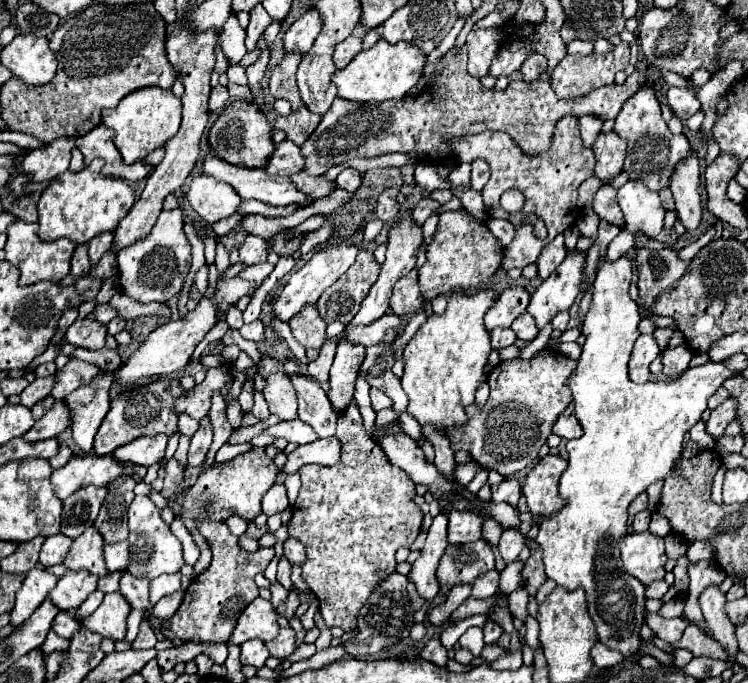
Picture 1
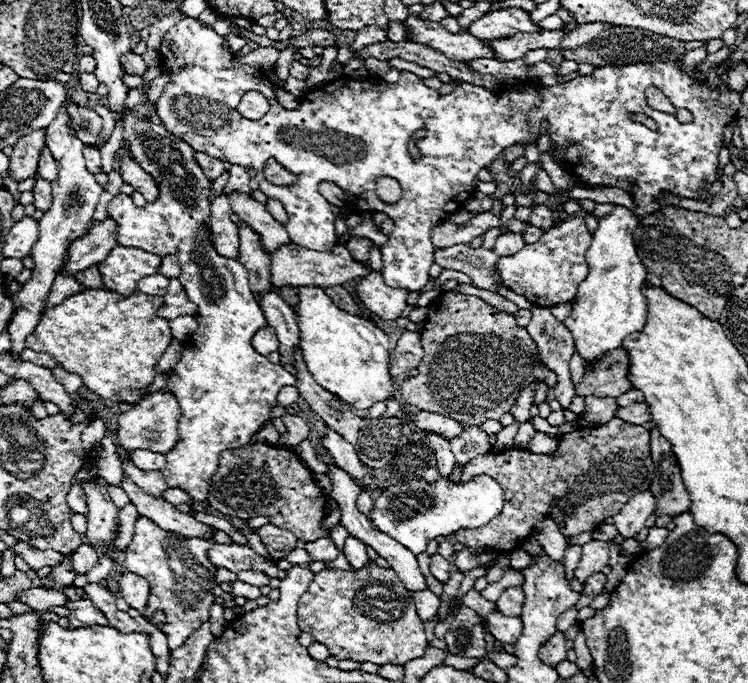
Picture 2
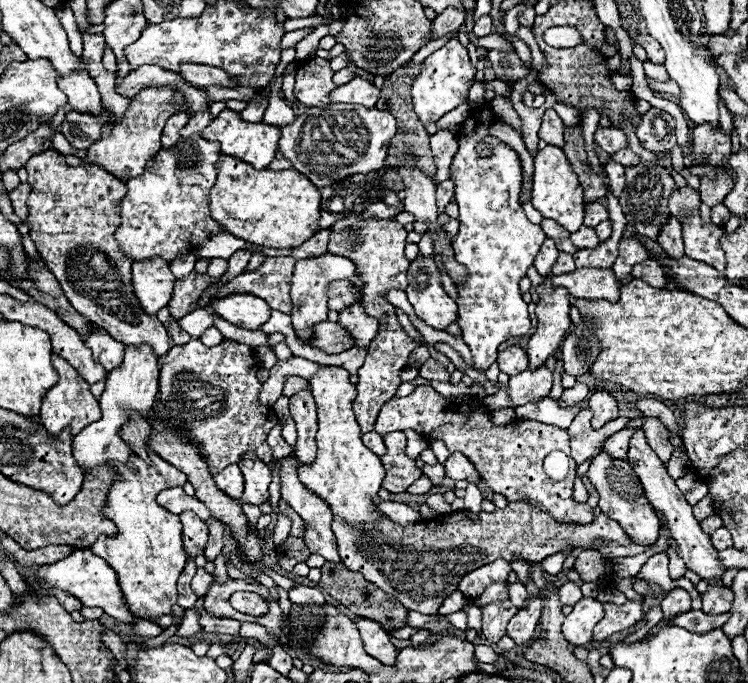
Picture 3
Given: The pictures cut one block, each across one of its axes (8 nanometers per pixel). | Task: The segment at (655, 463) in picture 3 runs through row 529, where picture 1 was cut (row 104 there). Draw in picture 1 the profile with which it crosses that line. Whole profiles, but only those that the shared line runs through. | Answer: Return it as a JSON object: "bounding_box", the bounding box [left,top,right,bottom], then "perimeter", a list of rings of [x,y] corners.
{"bounding_box":[666,88,700,120],"perimeter":[[[670,88],[666,100],[668,100],[668,106],[672,108],[674,116],[678,116],[680,120],[688,120],[690,116],[694,116],[700,110],[700,102],[694,96],[694,92],[684,90],[684,88]]]}

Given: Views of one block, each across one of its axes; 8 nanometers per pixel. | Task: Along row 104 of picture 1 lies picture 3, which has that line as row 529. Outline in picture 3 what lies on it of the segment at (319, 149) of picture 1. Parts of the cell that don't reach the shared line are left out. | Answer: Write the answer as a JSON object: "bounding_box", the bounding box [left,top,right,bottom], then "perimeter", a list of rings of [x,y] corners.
{"bounding_box":[332,502,630,616],"perimeter":[[[508,502],[504,510],[494,512],[450,512],[428,522],[416,522],[408,526],[394,524],[382,514],[380,524],[348,524],[334,516],[332,530],[338,540],[342,562],[352,572],[362,572],[366,580],[374,582],[384,592],[398,598],[408,610],[434,616],[454,590],[458,580],[480,566],[486,566],[498,558],[512,562],[542,562],[544,558],[562,552],[568,544],[574,548],[588,546],[600,540],[612,540],[622,546],[630,544],[630,538],[622,532],[622,526],[600,514],[592,524],[566,524],[554,520],[540,508],[522,502]]]}

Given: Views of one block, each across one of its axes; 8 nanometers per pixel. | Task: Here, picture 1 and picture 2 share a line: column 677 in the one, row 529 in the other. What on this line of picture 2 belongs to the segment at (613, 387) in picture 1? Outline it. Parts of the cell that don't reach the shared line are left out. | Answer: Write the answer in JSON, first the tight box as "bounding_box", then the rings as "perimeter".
{"bounding_box":[370,474,504,554],"perimeter":[[[486,474],[474,476],[468,482],[452,482],[450,478],[438,476],[438,480],[432,484],[426,480],[408,480],[392,490],[384,490],[374,502],[370,520],[410,552],[420,554],[426,550],[428,542],[436,540],[438,536],[450,538],[458,530],[484,526],[488,520],[500,514],[502,506],[504,496],[500,484]]]}

